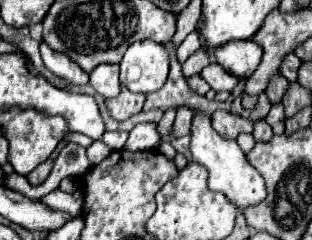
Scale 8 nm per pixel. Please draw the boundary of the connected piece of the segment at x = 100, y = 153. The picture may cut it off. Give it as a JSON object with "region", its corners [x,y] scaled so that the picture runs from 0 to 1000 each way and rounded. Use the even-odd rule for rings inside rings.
{"region":[[[301,588],[288,613],[276,621],[276,642],[288,675],[301,688],[321,679],[362,625],[327,588]]]}

